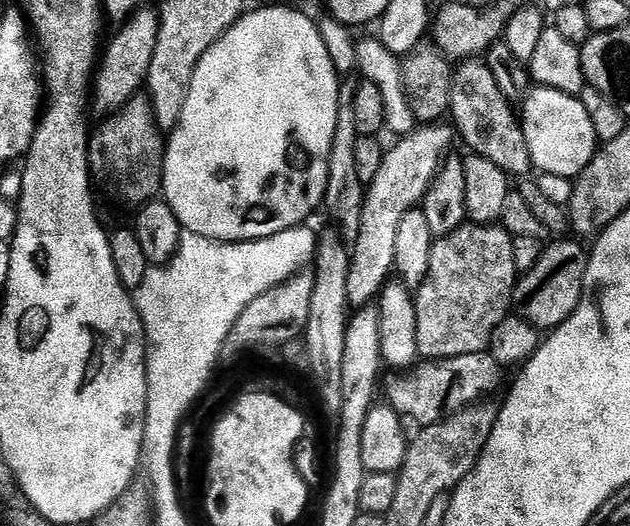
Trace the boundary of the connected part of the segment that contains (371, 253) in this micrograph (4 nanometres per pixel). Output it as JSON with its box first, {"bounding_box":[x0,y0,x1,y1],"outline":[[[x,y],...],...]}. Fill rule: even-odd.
{"bounding_box":[347,121,456,308],"outline":[[[438,121],[416,127],[412,132],[402,136],[397,145],[386,150],[378,176],[366,186],[359,237],[351,245],[347,293],[354,308],[370,304],[388,282],[394,270],[399,224],[409,211],[418,208],[424,202],[424,197],[456,137],[456,130],[450,124]]]}

